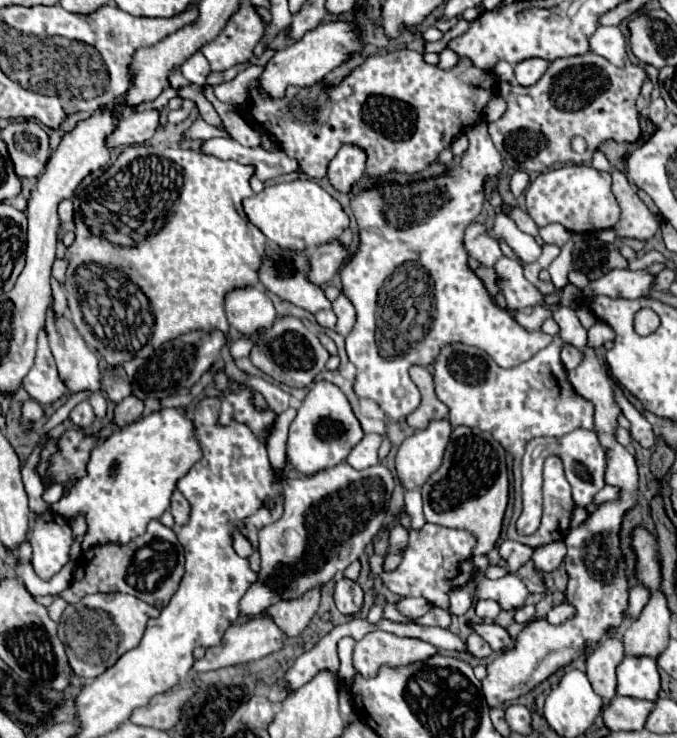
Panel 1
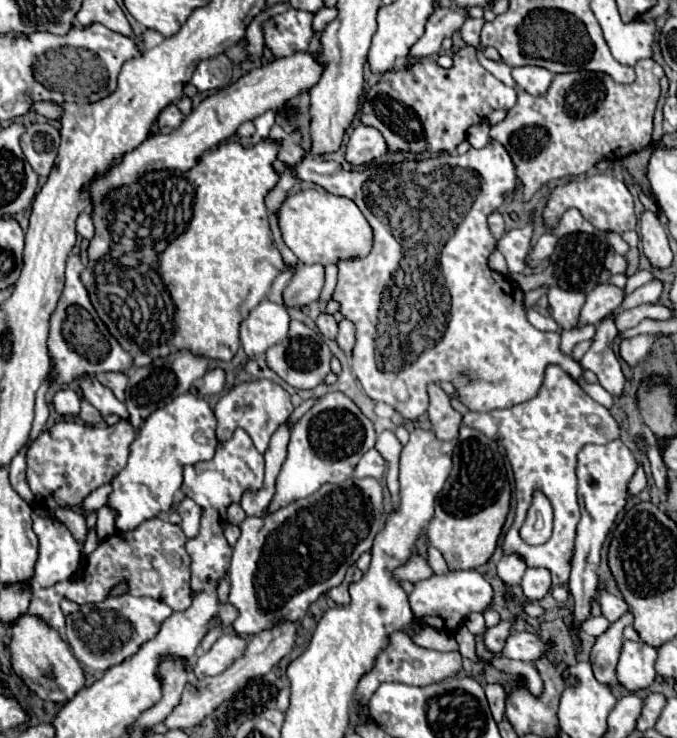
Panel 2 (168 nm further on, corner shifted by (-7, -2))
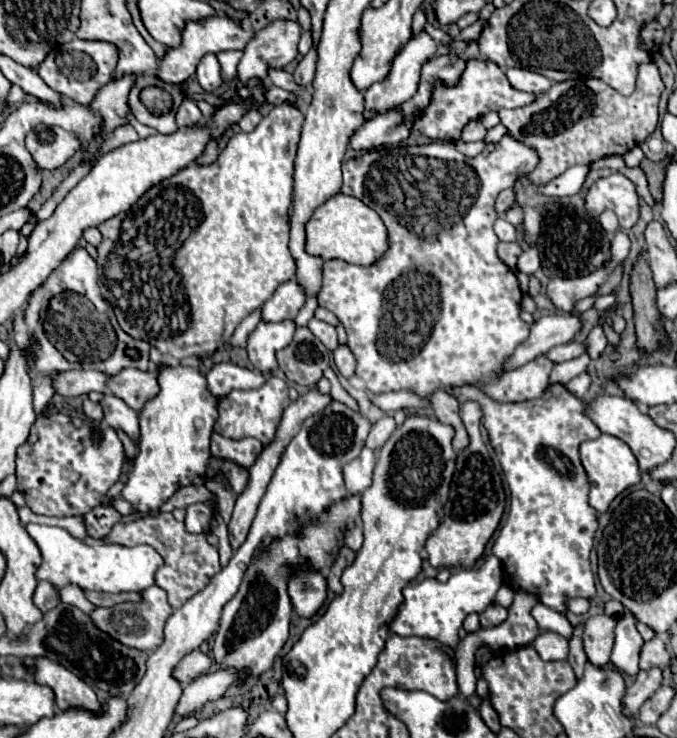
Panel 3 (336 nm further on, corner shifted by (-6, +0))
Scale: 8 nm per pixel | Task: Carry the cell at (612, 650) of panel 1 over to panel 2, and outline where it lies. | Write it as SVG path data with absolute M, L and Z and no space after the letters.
M627 612L621 616L617 622L611 622L611 626L595 638L595 644L591 648L591 666L593 674L601 684L615 686L615 666L621 654L621 644L623 644L623 628L633 622L633 614Z

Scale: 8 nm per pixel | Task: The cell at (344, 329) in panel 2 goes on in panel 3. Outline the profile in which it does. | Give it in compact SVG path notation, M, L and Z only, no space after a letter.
M340 344L336 350L334 350L334 362L340 370L342 376L350 378L354 374L354 368L356 368L356 358L352 354L352 350L346 346L346 344Z

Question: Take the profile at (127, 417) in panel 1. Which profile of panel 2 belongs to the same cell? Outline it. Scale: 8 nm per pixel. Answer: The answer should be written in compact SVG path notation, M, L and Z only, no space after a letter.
M121 420L115 426L91 426L81 422L57 422L49 430L43 430L37 440L31 442L27 450L27 484L35 496L35 504L57 510L57 508L73 508L79 506L93 490L97 490L103 484L109 484L127 464L129 446L135 440L135 430L131 428L131 422Z

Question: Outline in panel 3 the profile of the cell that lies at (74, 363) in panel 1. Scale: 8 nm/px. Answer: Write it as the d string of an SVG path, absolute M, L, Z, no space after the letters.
M104 394L100 406L104 410L104 420L112 428L124 430L130 438L138 438L138 414L132 408L128 408L126 402L114 398L112 394Z

